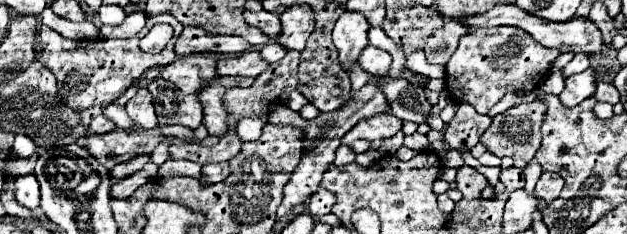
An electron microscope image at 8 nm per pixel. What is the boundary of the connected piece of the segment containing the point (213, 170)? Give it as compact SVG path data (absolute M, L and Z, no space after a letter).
M211 163L211 165L203 167L201 183L219 183L219 181L225 181L227 175L229 175L227 163Z

